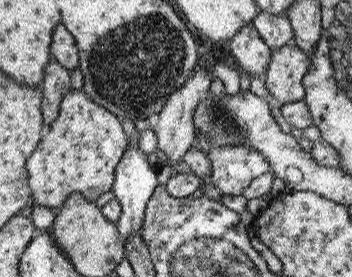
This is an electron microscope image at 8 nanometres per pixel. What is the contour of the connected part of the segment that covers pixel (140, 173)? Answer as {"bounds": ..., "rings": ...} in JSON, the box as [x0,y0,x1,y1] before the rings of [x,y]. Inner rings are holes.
{"bounds":[111,143,156,246],"rings":[[[130,143],[126,145],[124,152],[121,154],[118,164],[115,166],[113,183],[111,191],[121,206],[121,213],[117,220],[118,236],[122,240],[123,246],[128,243],[128,238],[140,234],[139,230],[142,224],[145,204],[148,202],[154,188],[156,188],[156,169],[151,164],[148,164],[146,154],[140,151],[138,143]]]}

